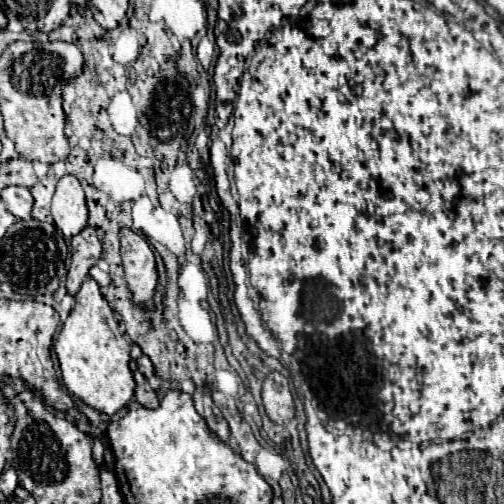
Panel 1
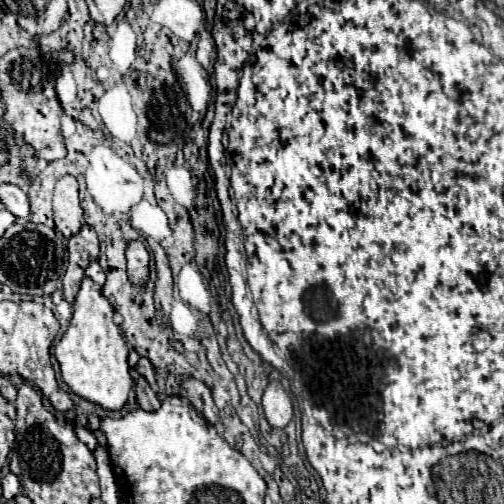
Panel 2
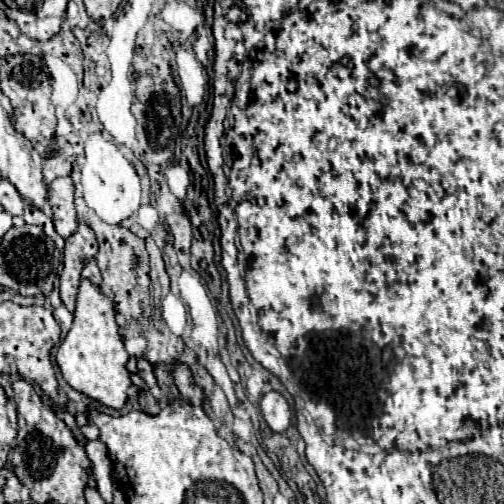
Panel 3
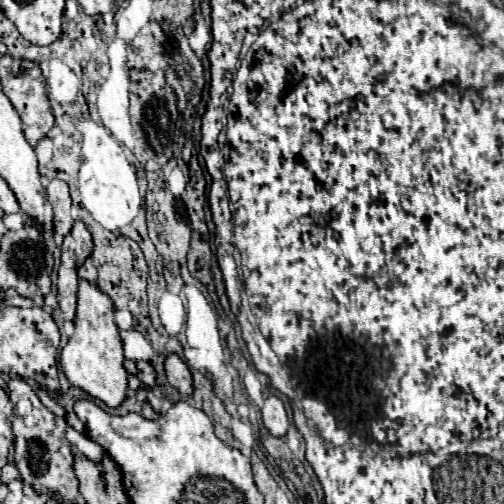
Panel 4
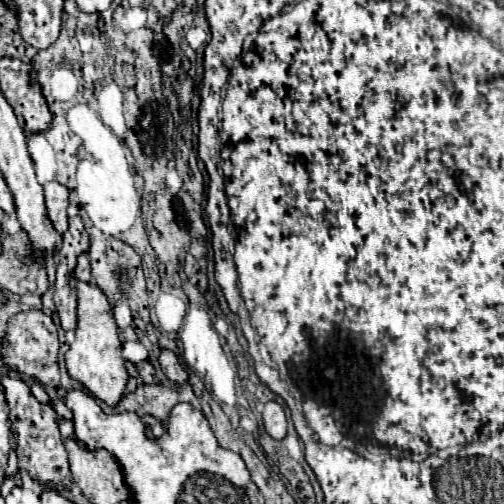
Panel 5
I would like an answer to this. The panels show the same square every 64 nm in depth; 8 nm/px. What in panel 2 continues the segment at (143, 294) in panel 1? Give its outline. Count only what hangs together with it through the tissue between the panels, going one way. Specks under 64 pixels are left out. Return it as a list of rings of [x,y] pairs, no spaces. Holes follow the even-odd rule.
[[[130,240],[126,246],[126,262],[128,262],[128,278],[132,284],[142,286],[150,278],[150,252],[140,240]]]

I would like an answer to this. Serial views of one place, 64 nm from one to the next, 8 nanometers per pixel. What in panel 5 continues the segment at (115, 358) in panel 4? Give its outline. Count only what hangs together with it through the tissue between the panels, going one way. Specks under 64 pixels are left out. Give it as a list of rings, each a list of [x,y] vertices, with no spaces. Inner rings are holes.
[[[78,282],[78,324],[76,338],[66,352],[66,368],[72,380],[80,382],[92,396],[100,398],[108,406],[116,406],[124,394],[128,372],[122,358],[122,342],[118,338],[118,326],[112,316],[112,306],[104,292],[96,284]]]

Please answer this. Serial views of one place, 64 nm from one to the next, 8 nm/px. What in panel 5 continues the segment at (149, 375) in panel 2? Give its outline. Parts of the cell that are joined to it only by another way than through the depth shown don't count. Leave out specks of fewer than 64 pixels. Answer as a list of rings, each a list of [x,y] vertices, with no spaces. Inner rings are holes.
[[[148,360],[138,362],[136,368],[138,368],[138,374],[140,374],[140,378],[142,378],[144,384],[150,384],[150,382],[154,380],[154,366],[152,366]]]

